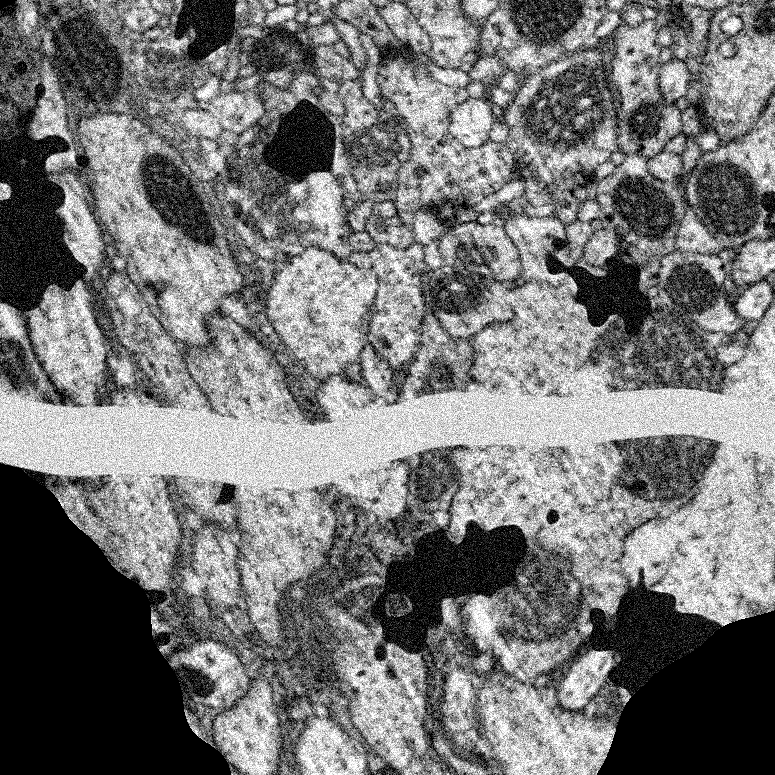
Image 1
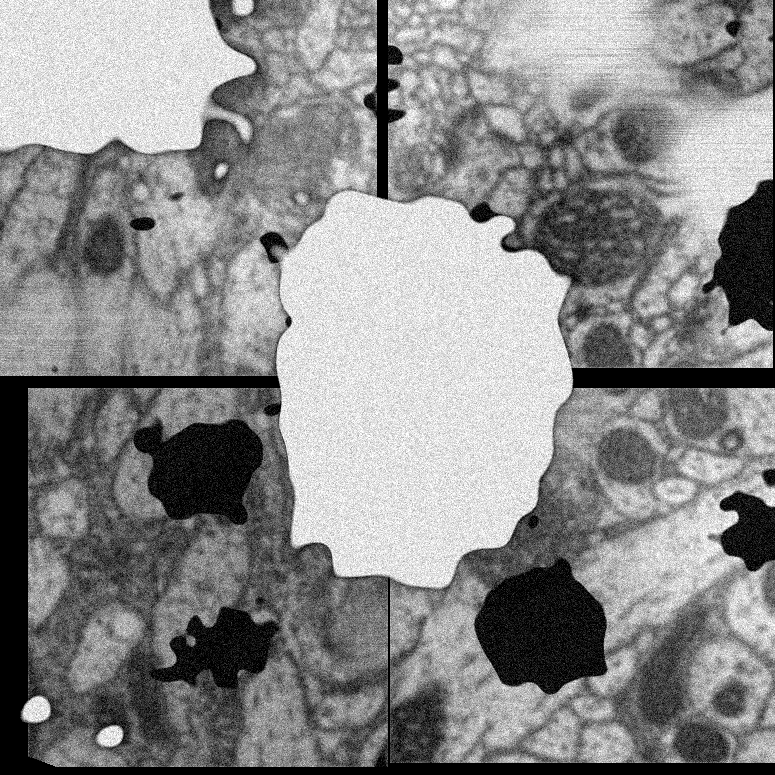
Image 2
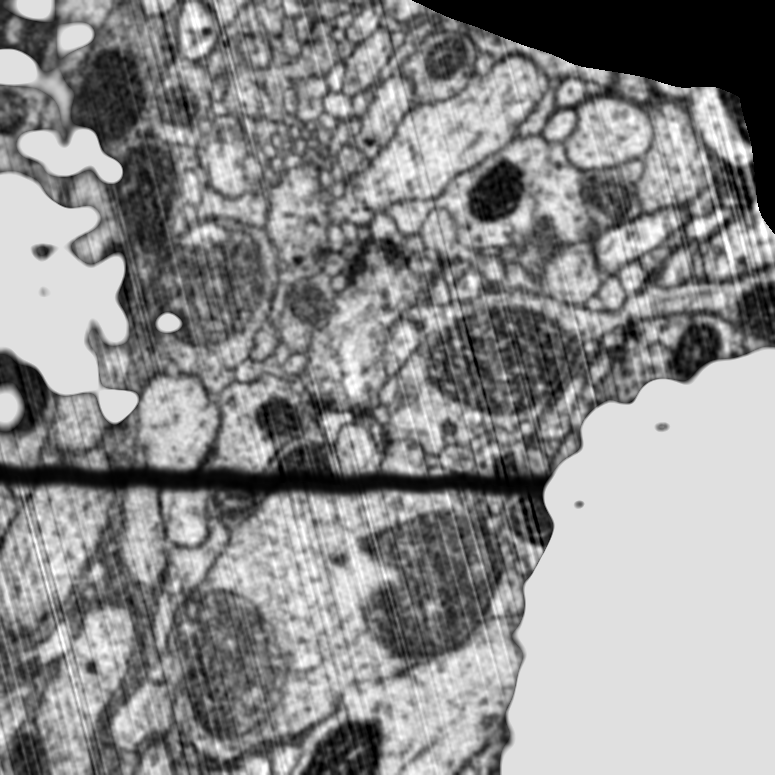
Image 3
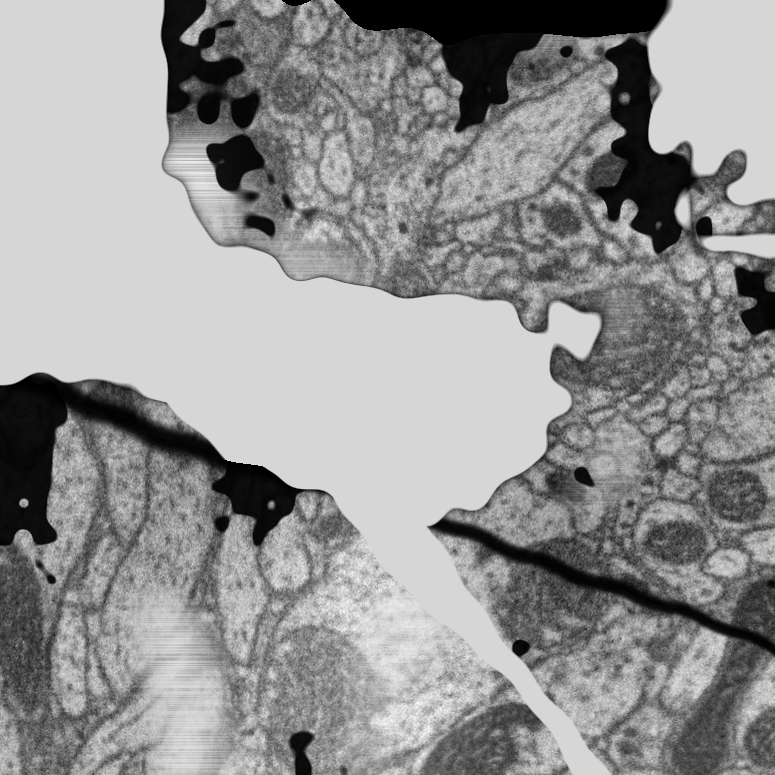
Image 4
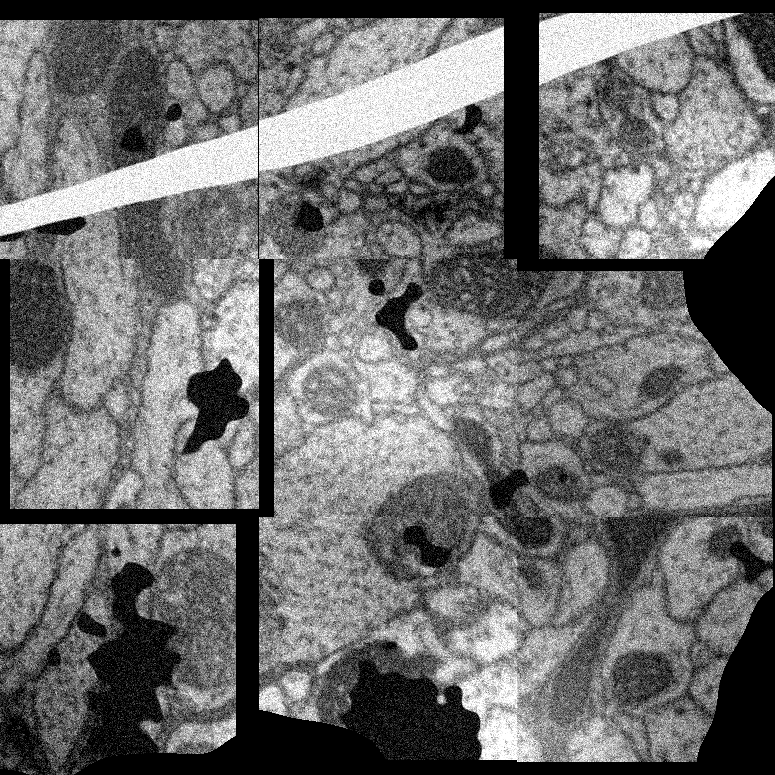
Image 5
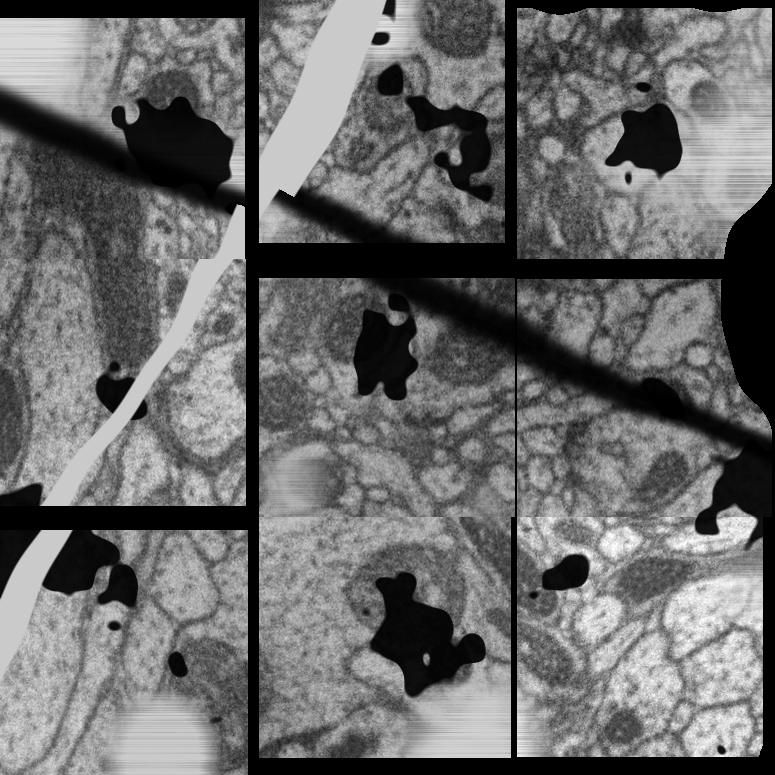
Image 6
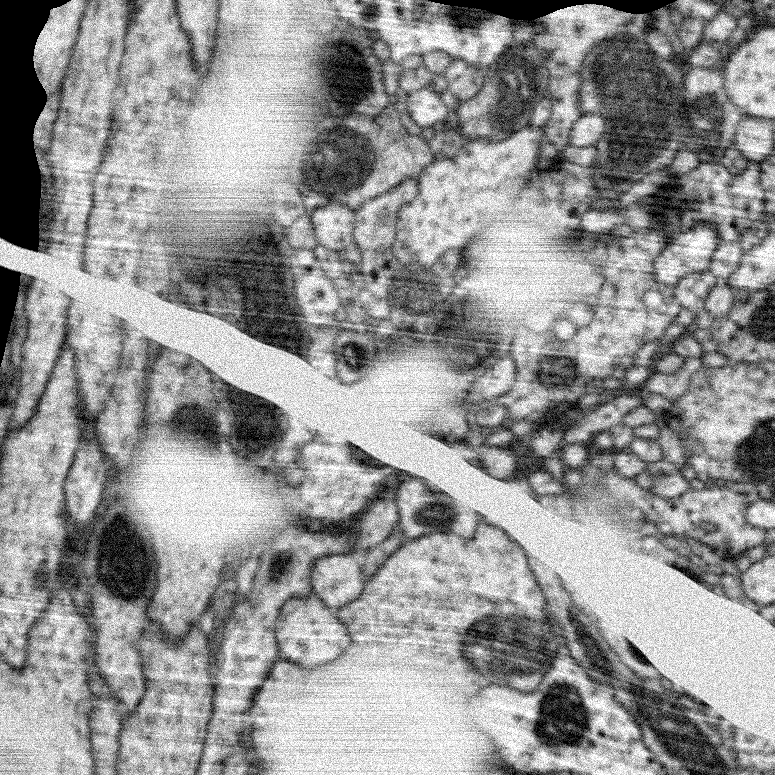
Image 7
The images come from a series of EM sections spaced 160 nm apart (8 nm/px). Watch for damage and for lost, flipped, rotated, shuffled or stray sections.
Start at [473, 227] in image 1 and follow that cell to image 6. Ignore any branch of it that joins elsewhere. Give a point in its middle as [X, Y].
[390, 466]

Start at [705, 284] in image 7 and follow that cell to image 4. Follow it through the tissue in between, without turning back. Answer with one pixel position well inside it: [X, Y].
[689, 266]

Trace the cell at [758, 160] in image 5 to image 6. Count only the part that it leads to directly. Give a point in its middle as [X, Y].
[688, 315]

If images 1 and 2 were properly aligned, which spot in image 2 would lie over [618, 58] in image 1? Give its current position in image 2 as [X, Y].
[670, 222]

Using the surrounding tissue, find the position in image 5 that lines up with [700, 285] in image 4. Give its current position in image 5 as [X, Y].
[615, 240]

